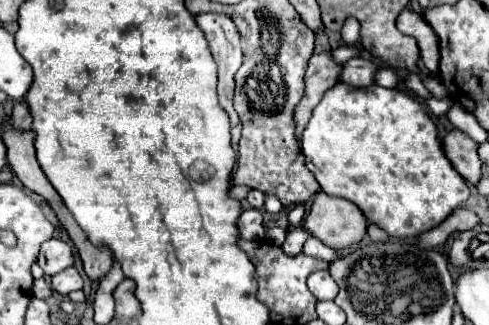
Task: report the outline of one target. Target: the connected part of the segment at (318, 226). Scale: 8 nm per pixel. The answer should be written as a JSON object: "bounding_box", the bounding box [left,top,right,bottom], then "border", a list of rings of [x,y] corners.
{"bounding_box":[303,191,367,249],"border":[[[319,191],[303,227],[331,249],[347,249],[365,237],[367,219],[355,203]]]}

